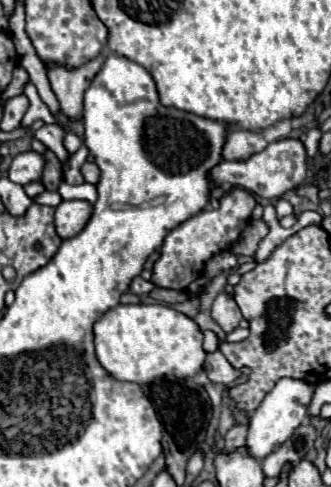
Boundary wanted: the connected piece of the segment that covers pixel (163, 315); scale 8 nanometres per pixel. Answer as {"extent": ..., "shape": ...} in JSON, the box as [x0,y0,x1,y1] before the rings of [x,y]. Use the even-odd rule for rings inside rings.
{"extent":[94,304,206,384],"shape":[[[118,304],[110,308],[94,324],[94,346],[100,366],[114,380],[136,384],[194,376],[206,358],[198,324],[164,304]]]}

